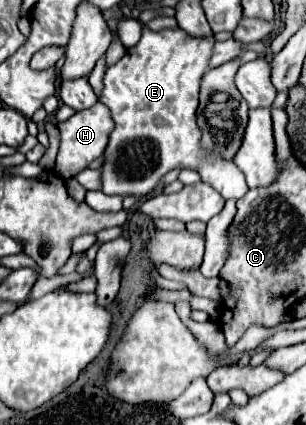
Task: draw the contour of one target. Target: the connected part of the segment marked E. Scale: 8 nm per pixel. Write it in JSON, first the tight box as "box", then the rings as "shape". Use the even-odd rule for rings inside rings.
{"box":[100,26,248,200],"shape":[[[144,26],[142,40],[128,48],[126,56],[108,68],[104,76],[104,92],[100,102],[106,104],[112,112],[112,120],[116,122],[114,132],[110,134],[110,142],[104,152],[104,166],[102,166],[102,192],[104,194],[118,194],[118,196],[146,196],[154,190],[162,174],[174,168],[190,168],[200,174],[200,178],[214,188],[218,188],[224,200],[242,198],[248,192],[248,184],[244,174],[232,160],[224,160],[222,156],[214,156],[210,150],[202,148],[202,130],[196,122],[198,110],[198,88],[200,78],[208,70],[212,48],[216,40],[214,36],[196,38],[186,34],[182,28],[164,28],[160,32],[150,32]]]}

